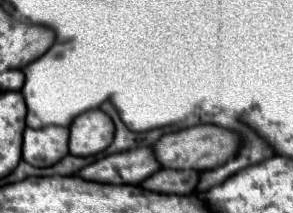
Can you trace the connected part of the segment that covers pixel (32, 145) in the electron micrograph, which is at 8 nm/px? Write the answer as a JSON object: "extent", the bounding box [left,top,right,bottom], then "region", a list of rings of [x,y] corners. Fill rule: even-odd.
{"extent":[22,127,68,167],"region":[[[44,127],[26,129],[22,159],[34,167],[52,167],[68,155],[68,129],[66,127]]]}

